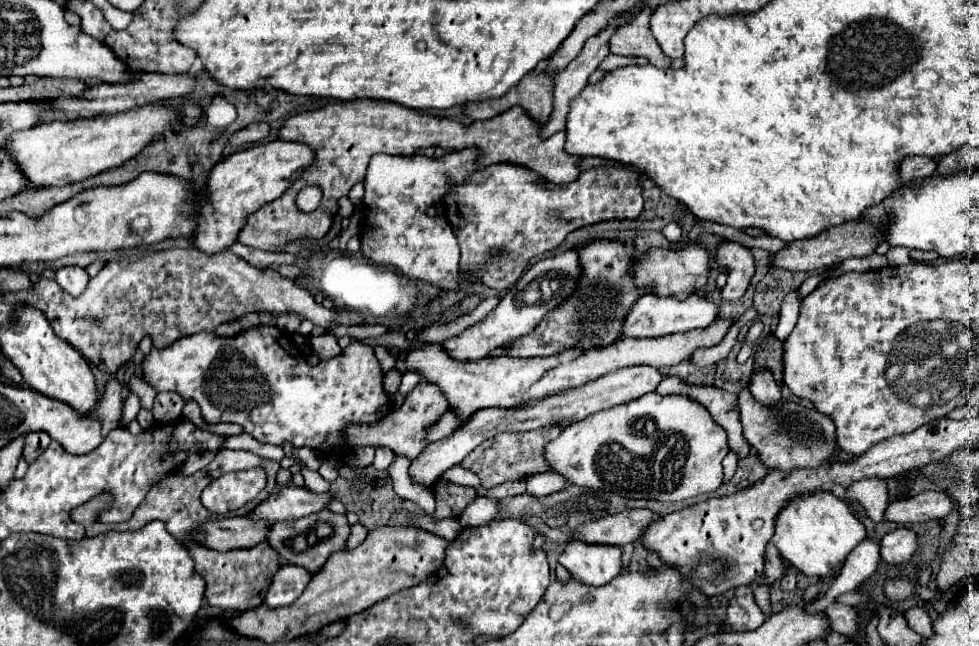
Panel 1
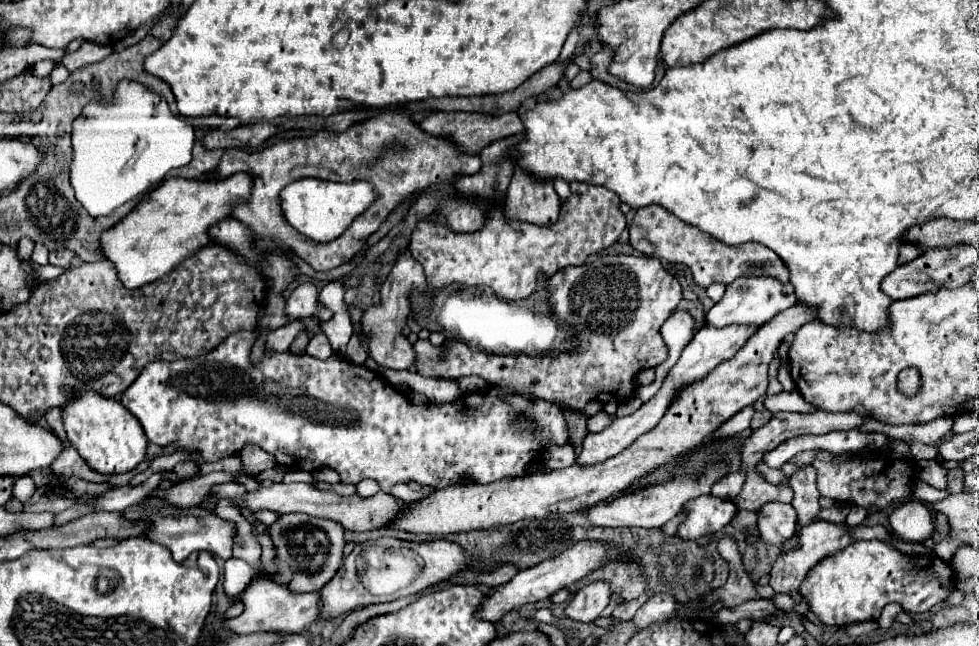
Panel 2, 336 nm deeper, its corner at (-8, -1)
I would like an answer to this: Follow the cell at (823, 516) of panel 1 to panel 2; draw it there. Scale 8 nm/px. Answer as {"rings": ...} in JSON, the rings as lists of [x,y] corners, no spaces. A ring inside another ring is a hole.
{"rings":[[[850,543],[834,557],[822,559],[806,577],[800,595],[808,601],[820,623],[846,627],[858,621],[874,621],[884,605],[900,603],[904,611],[926,613],[948,599],[954,587],[954,571],[948,561],[936,555],[904,555],[880,543]]]}

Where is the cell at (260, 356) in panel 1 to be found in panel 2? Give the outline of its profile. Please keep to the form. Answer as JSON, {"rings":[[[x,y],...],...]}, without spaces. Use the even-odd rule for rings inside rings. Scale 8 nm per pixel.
{"rings":[[[256,331],[234,333],[234,337],[226,339],[208,355],[174,363],[150,363],[142,369],[130,389],[120,395],[120,403],[140,421],[146,437],[154,445],[166,447],[174,443],[178,451],[196,451],[200,453],[196,463],[212,463],[236,455],[244,445],[254,443],[268,451],[276,463],[286,469],[316,471],[330,467],[338,471],[342,483],[374,479],[388,495],[392,495],[392,485],[408,481],[430,485],[438,491],[462,483],[486,485],[504,477],[522,477],[530,463],[542,461],[546,447],[568,443],[568,427],[560,405],[546,399],[526,395],[532,401],[532,407],[516,411],[506,397],[518,393],[492,383],[484,395],[462,393],[452,403],[414,405],[378,373],[364,365],[352,365],[338,355],[318,361],[310,355],[272,353],[272,357],[264,357],[258,365],[252,365],[250,351],[254,341]],[[518,417],[532,421],[532,427],[516,425]]]}

